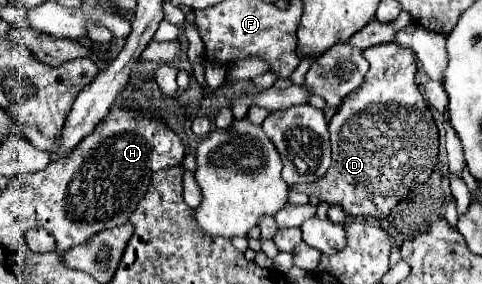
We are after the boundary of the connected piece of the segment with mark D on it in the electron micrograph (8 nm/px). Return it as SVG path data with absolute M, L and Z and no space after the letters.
M396 42L378 44L374 48L366 48L364 58L370 62L370 70L364 76L364 82L340 104L338 112L328 124L330 140L332 140L332 166L328 172L312 184L296 186L298 192L308 196L316 196L318 200L326 200L328 204L340 204L348 216L374 217L385 219L394 210L394 206L418 184L424 184L432 174L438 162L438 128L434 118L422 98L416 84L416 60L410 48L402 48Z

